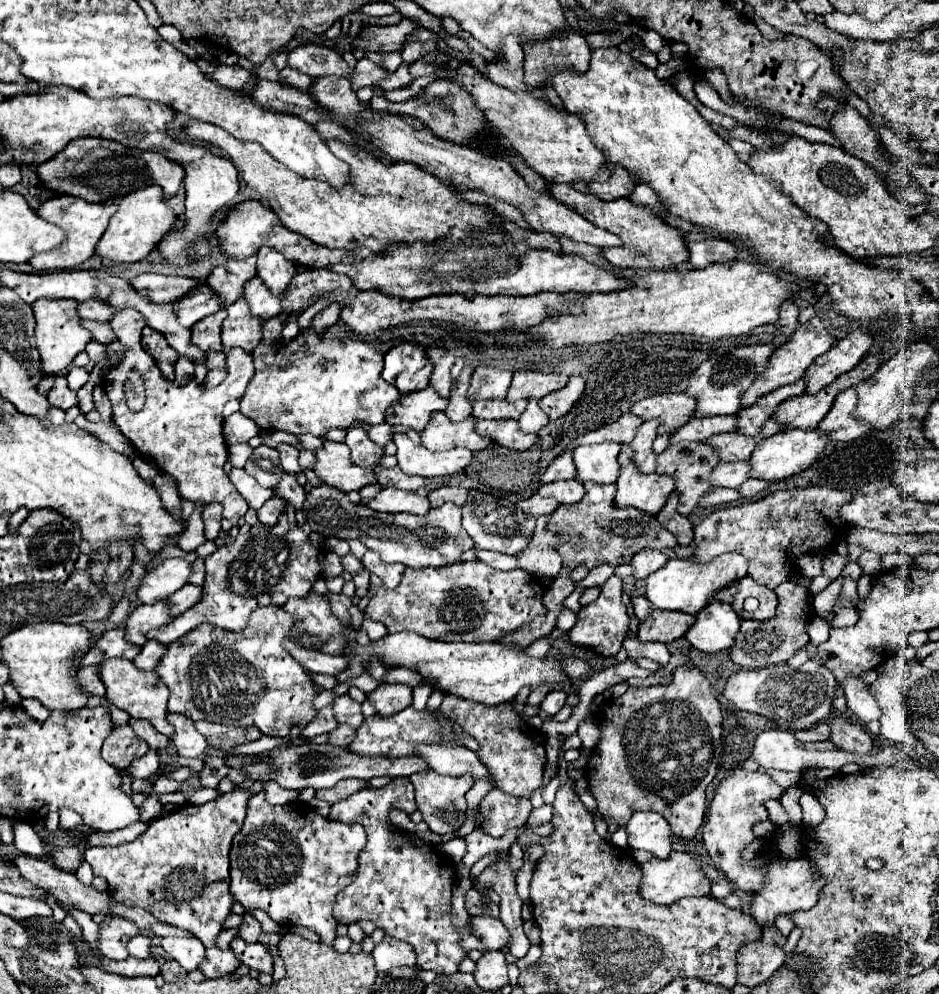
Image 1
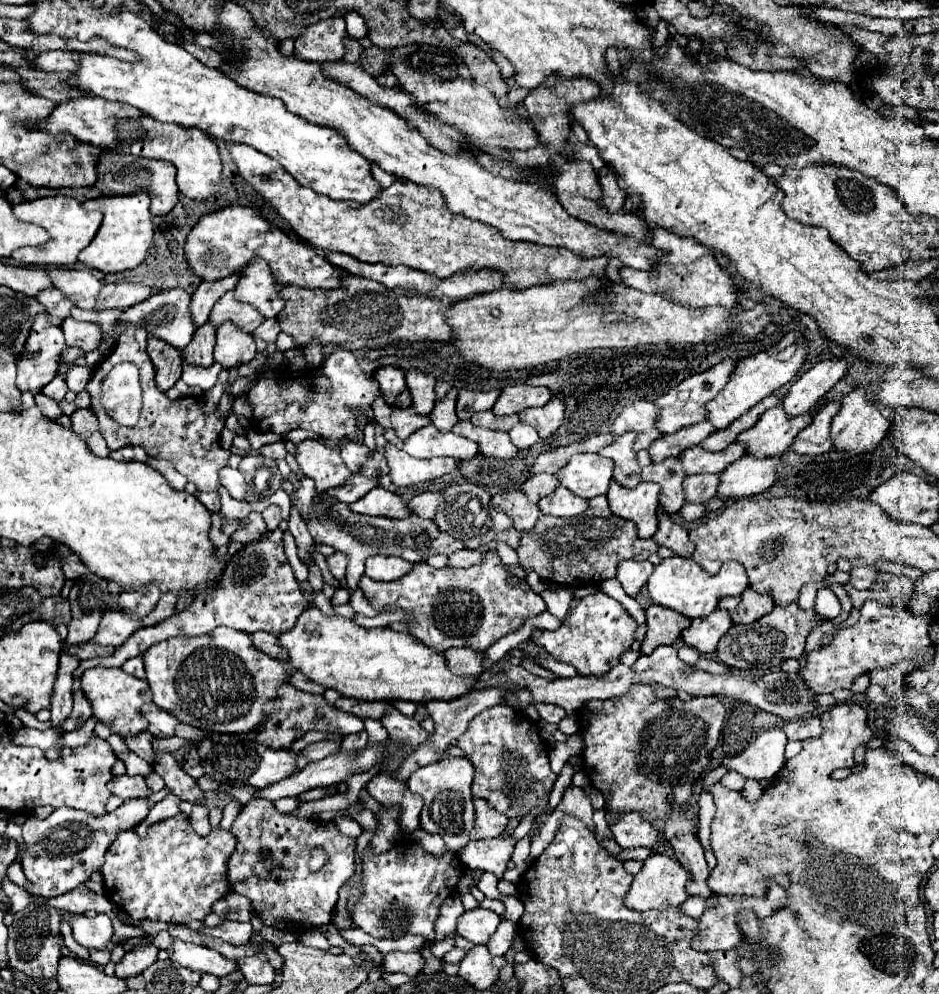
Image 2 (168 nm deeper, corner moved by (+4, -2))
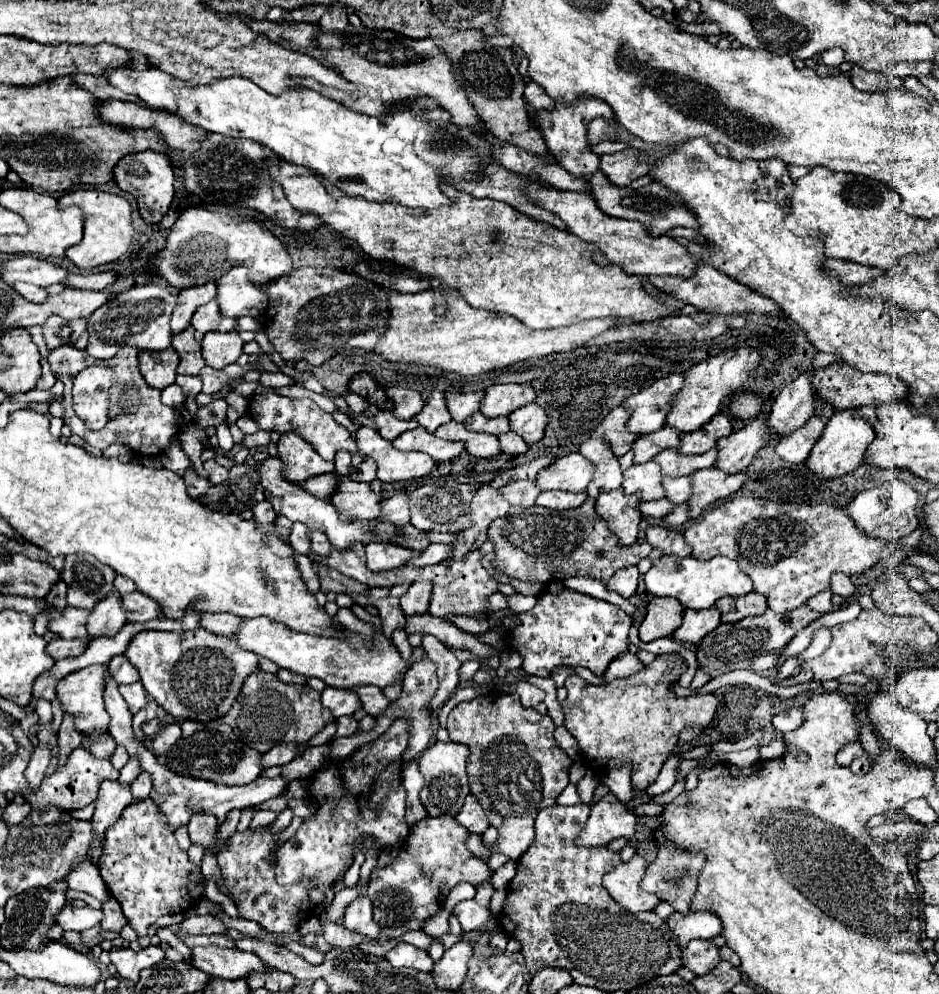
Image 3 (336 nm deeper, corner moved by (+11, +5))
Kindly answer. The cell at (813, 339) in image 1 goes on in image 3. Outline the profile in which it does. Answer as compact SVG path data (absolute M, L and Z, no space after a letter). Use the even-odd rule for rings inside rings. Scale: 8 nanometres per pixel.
M738 348L730 352L722 352L706 362L700 362L692 366L688 372L684 372L684 386L678 394L674 394L672 408L666 416L666 424L672 428L678 428L678 432L694 432L708 424L716 412L720 412L722 402L726 396L734 396L736 392L746 390L744 382L748 382L748 376L752 370L760 366L760 352L752 348Z

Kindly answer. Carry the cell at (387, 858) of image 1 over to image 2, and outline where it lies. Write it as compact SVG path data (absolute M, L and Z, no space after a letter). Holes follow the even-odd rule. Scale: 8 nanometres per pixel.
M371 845L363 849L361 855L361 899L353 905L353 921L359 929L377 939L399 939L405 933L415 933L425 937L423 945L423 973L443 971L445 961L431 955L429 945L435 943L435 921L439 917L441 903L453 893L459 875L465 873L465 865L457 859L455 853L435 857L425 853L419 845L413 847L391 847L385 853L373 853Z

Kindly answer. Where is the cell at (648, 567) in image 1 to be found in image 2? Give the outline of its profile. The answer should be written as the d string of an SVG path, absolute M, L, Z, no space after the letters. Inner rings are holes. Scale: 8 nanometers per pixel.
M621 561L617 567L617 579L621 581L625 593L633 597L645 585L651 571L653 571L651 561Z

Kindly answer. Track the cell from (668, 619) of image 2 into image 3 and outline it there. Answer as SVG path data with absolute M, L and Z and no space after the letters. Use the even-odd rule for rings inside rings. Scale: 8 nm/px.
M654 596L648 602L646 620L640 624L640 640L652 642L656 638L672 636L672 632L682 624L684 606L676 598Z

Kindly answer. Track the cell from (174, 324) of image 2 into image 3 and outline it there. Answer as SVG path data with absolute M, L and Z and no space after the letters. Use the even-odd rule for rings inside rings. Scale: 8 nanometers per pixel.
M144 284L134 286L126 292L120 292L110 298L110 304L98 308L88 320L88 356L102 360L112 358L118 352L118 346L132 346L136 350L150 350L160 352L170 346L172 332L170 332L170 316L176 306L176 296L162 286Z

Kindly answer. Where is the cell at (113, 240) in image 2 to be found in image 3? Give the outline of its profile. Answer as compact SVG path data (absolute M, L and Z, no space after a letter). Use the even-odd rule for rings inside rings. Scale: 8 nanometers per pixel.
M76 190L70 194L64 194L58 198L60 208L68 206L78 206L82 210L82 220L84 220L84 238L80 244L74 248L66 250L66 258L74 262L78 268L96 268L102 264L116 262L120 256L126 254L134 228L132 228L132 206L126 198L100 192L100 190Z

